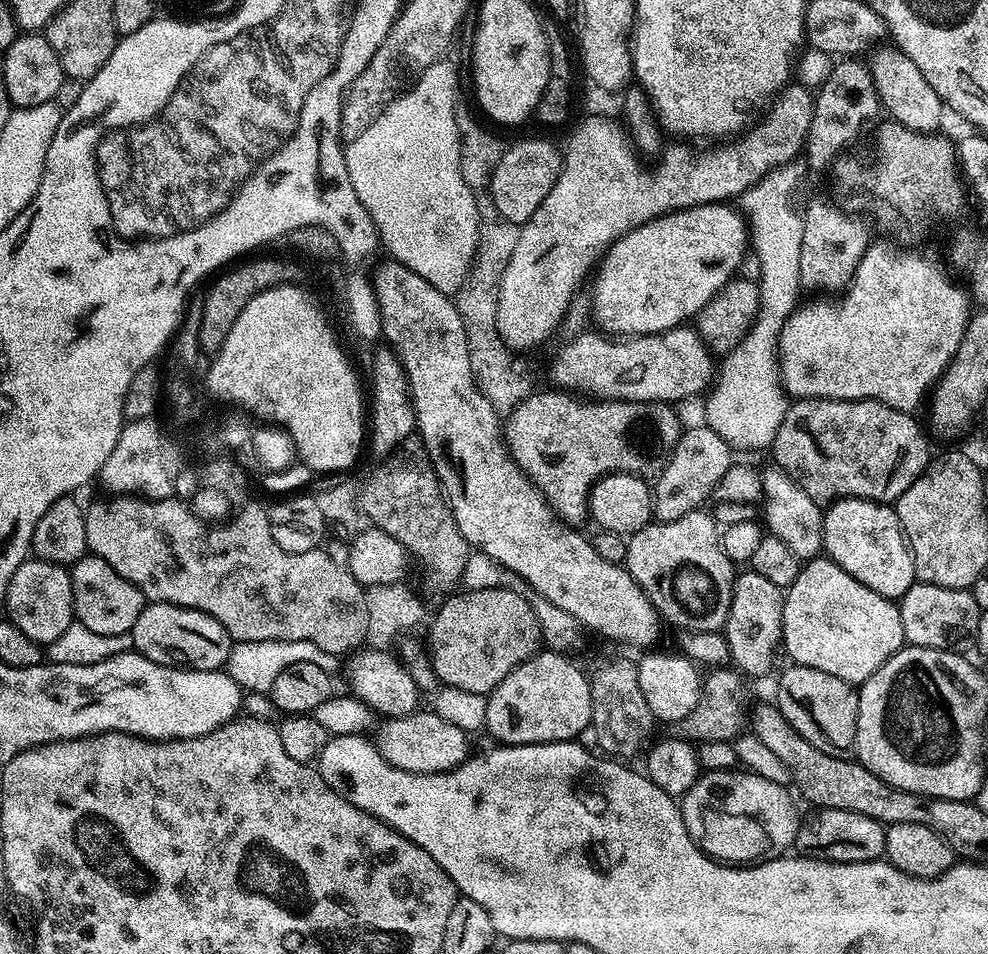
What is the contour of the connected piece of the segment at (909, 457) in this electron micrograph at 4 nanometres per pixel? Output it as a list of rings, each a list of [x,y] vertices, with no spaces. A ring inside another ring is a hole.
[[[796,400],[788,405],[788,412],[784,415],[782,426],[779,427],[778,434],[774,438],[770,454],[776,458],[777,467],[784,469],[793,480],[799,482],[802,490],[806,490],[806,494],[810,494],[810,498],[814,498],[814,502],[818,505],[828,506],[841,498],[895,502],[928,469],[934,456],[934,451],[932,452],[931,446],[928,445],[928,436],[920,429],[916,418],[913,413],[891,408],[880,400]]]

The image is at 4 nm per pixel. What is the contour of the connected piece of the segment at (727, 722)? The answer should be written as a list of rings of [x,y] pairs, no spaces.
[[[731,667],[713,668],[703,677],[698,706],[686,714],[686,718],[675,721],[671,725],[671,735],[678,740],[689,742],[707,742],[722,744],[735,741],[745,735],[750,724],[750,708],[748,712],[748,688],[745,677]]]

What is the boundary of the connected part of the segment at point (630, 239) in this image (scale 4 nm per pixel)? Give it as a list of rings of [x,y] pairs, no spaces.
[[[721,202],[667,212],[613,242],[596,288],[599,327],[620,338],[651,336],[681,327],[699,314],[739,273],[744,251],[750,248],[745,217],[728,207]]]

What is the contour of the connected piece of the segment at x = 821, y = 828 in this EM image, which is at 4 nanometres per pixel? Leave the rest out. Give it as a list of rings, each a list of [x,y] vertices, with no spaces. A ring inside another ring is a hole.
[[[822,808],[813,811],[813,816],[799,825],[794,848],[801,857],[809,860],[826,860],[829,864],[861,864],[879,860],[884,856],[885,825],[879,824],[861,812]]]

